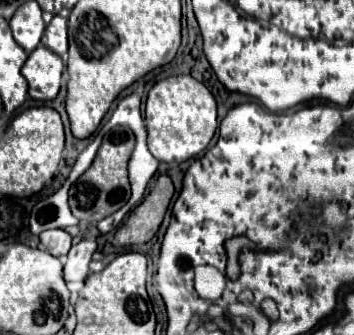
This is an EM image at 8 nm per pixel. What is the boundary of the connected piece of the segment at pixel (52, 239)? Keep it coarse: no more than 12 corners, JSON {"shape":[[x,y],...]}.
{"shape":[[65,230],[39,234],[45,250],[63,258],[71,248]]}

